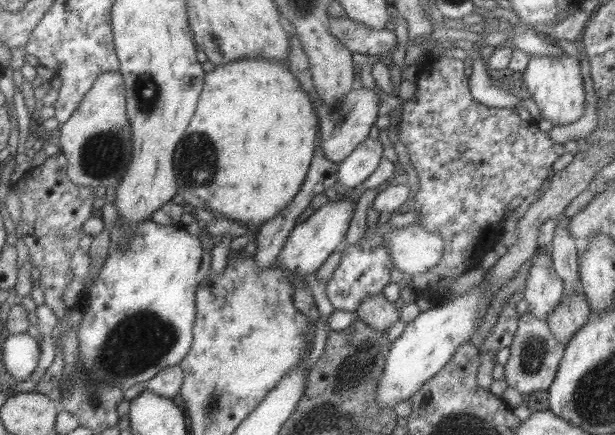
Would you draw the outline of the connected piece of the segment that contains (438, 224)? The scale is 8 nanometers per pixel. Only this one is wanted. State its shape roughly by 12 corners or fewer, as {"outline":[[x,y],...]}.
{"outline":[[428,56],[400,106],[410,207],[442,239],[410,276],[447,291],[565,152]]}

